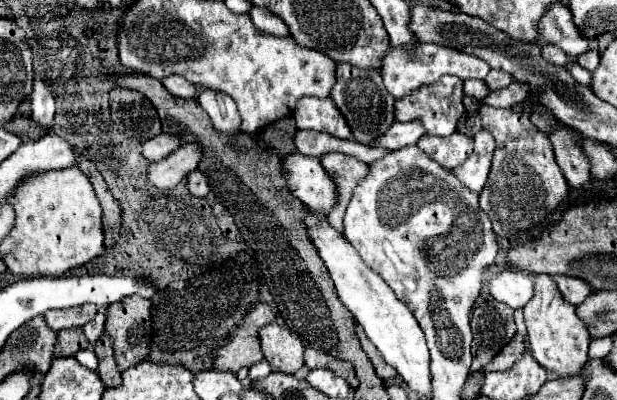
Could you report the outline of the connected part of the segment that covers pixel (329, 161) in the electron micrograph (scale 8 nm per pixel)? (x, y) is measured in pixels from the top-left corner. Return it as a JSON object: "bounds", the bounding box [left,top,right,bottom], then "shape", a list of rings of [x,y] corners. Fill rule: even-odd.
{"bounds":[320,152,368,232],"shape":[[[328,152],[326,156],[320,156],[320,162],[326,172],[330,172],[338,190],[338,204],[330,210],[328,220],[338,232],[342,232],[342,216],[350,202],[352,188],[368,174],[368,164],[356,160],[354,156],[344,156],[340,152]]]}

